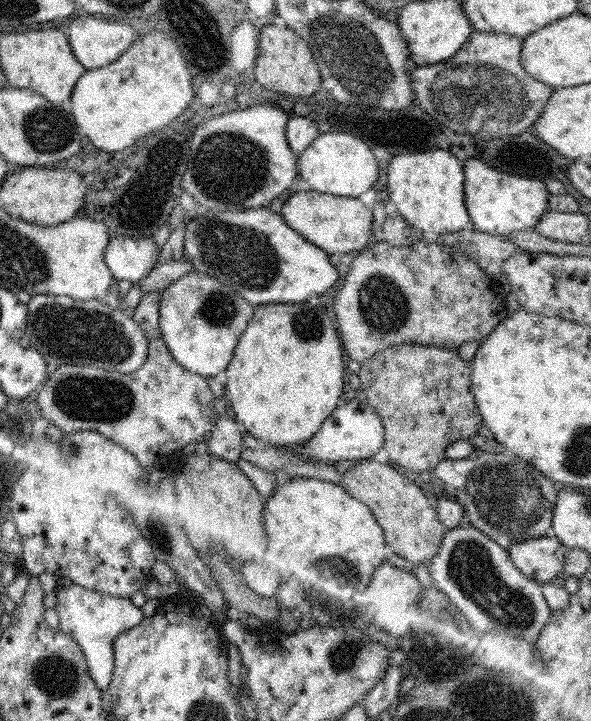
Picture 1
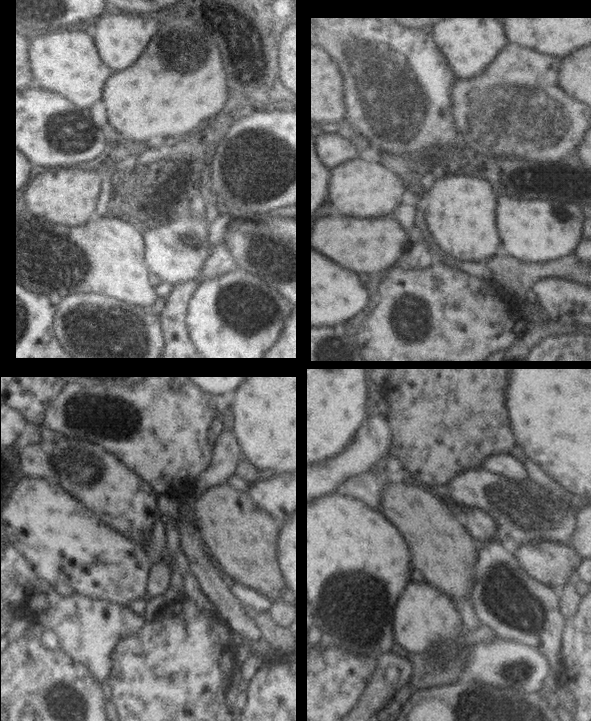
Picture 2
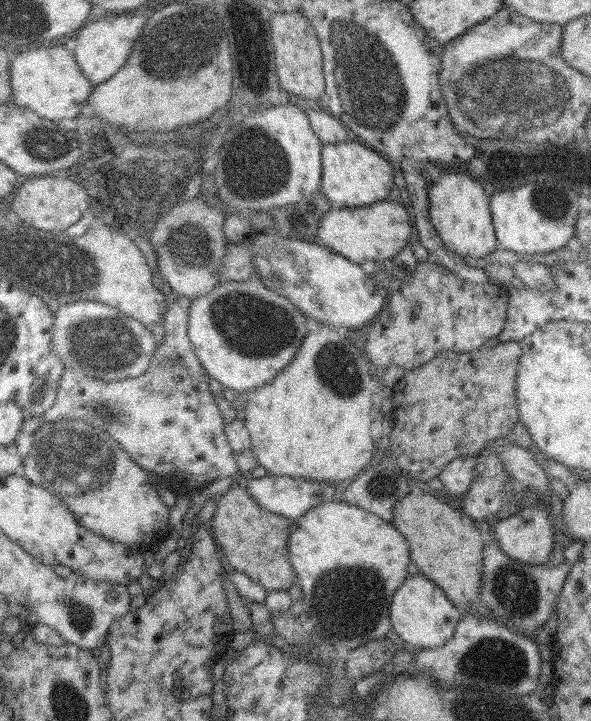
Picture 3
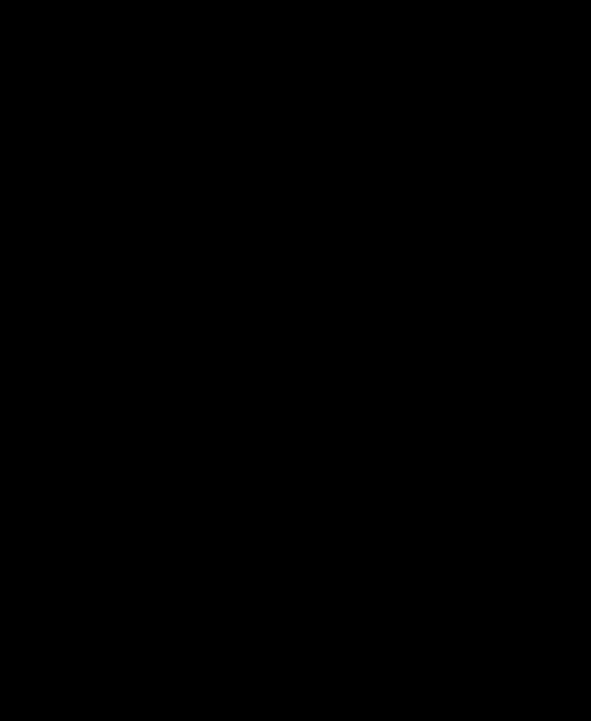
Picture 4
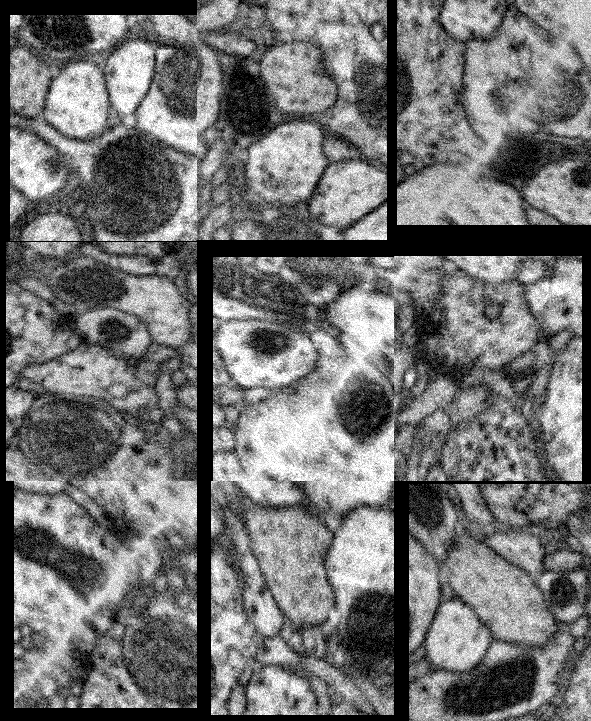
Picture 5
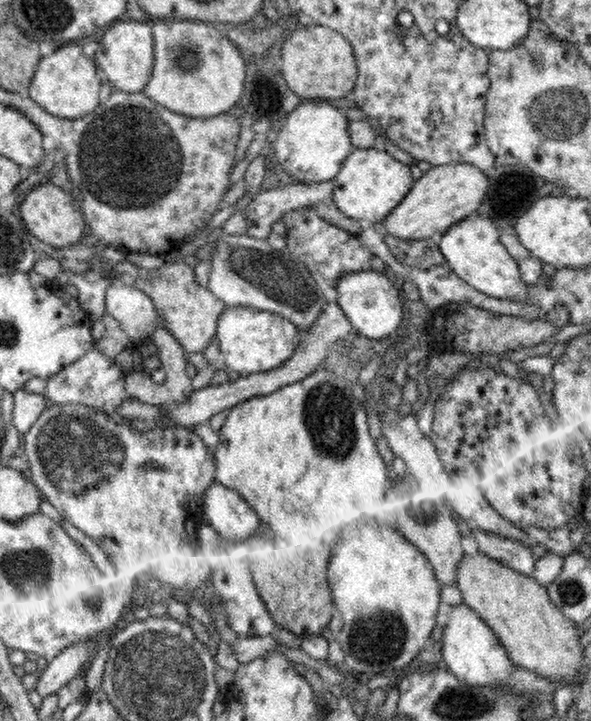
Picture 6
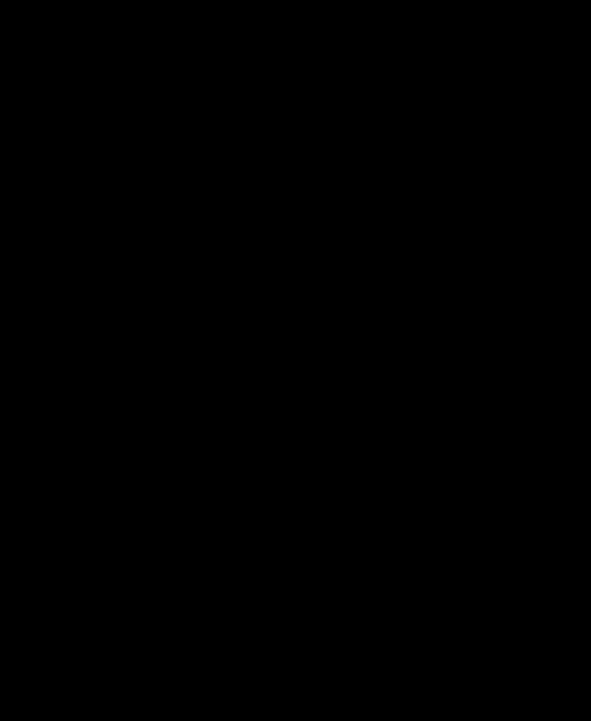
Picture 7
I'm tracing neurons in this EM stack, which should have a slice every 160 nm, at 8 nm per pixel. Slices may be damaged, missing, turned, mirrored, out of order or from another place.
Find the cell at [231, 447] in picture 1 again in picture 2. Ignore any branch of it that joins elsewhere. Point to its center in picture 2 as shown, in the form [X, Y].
[227, 453]

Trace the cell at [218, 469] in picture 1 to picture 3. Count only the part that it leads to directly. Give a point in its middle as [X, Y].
[257, 540]

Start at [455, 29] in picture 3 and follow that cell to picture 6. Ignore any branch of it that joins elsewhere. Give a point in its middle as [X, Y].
[490, 19]

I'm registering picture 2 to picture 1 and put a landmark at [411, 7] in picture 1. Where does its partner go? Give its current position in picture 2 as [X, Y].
[431, 27]

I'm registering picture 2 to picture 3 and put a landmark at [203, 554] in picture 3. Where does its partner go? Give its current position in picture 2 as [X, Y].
[202, 568]

